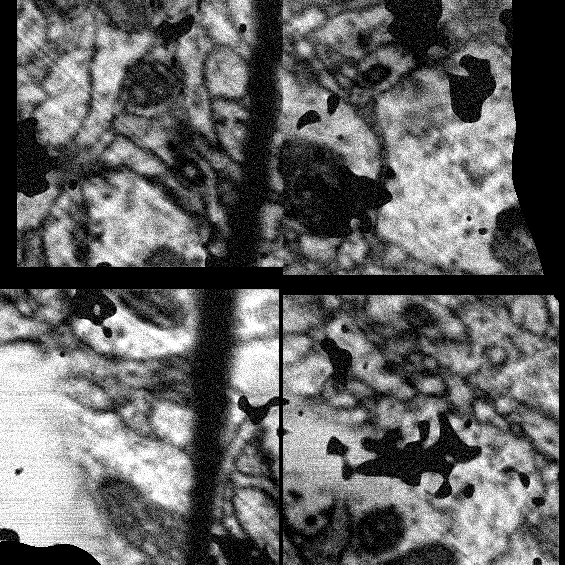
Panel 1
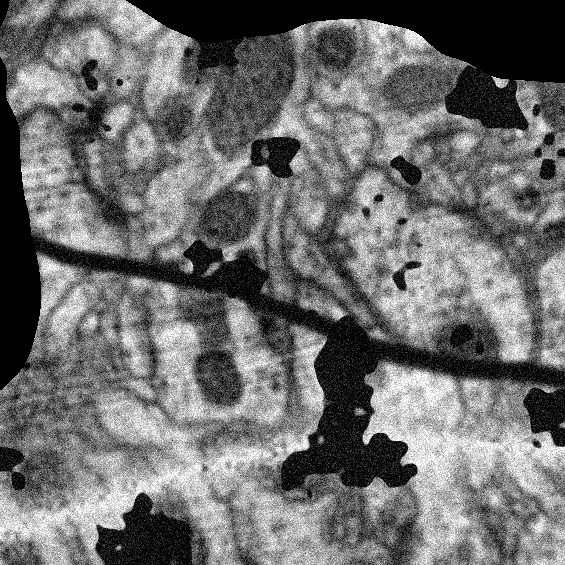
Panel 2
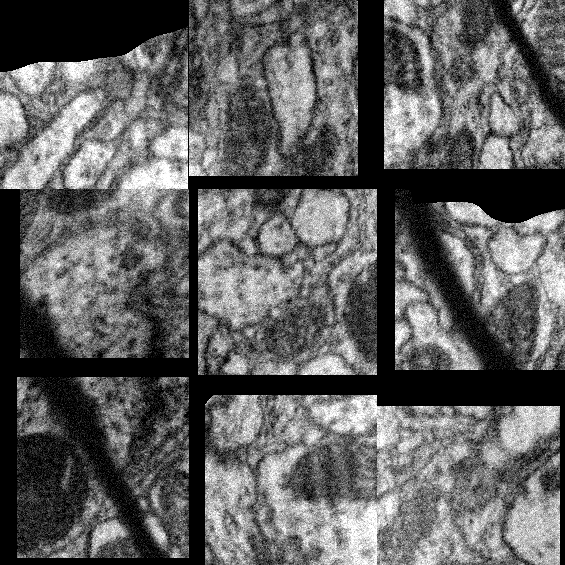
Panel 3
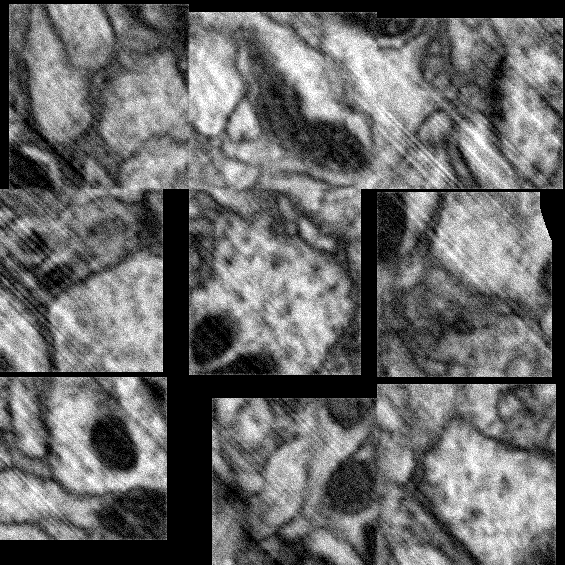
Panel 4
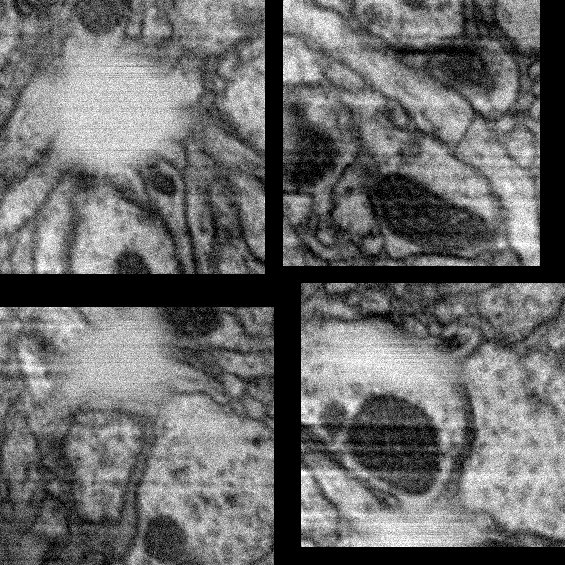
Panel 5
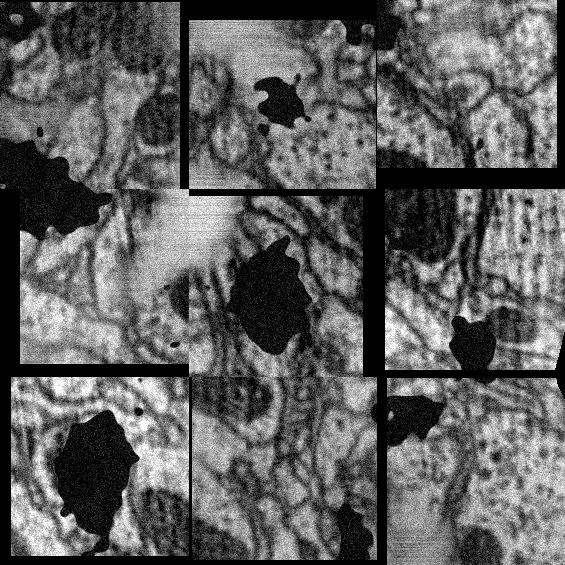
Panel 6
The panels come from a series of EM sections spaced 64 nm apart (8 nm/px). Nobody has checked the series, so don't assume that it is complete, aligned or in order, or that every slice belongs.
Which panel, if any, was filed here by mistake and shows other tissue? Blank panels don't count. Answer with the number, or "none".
3

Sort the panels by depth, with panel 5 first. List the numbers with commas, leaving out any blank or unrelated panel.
5, 6, 1, 4, 2

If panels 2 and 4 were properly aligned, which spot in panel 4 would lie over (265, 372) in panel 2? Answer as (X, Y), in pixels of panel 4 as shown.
(159, 441)

